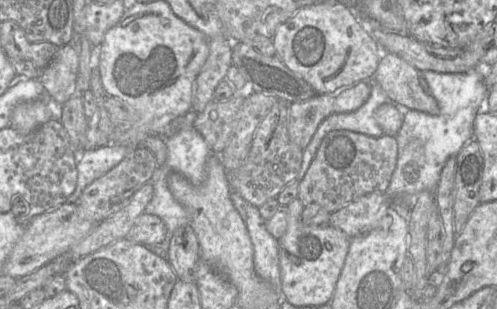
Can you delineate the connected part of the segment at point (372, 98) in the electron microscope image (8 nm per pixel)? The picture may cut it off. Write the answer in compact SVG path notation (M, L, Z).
M370 79L371 93L367 101L357 110L349 113L334 113L318 126L311 141L302 151L302 163L297 180L301 181L308 170L323 138L332 130L350 130L372 137L385 135L374 119L375 110L382 104L391 102L381 86Z

